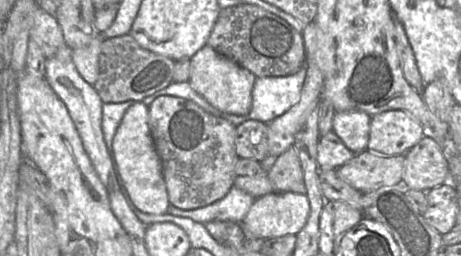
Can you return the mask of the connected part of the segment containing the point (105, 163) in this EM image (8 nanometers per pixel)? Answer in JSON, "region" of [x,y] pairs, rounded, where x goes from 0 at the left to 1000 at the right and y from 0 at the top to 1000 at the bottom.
{"region":[[[137,172],[121,215],[100,227],[98,309],[143,410],[156,469],[180,551],[180,566],[197,625],[197,637],[219,711],[234,742],[234,711],[243,656],[243,633],[221,512],[223,395],[204,348],[202,332],[187,320],[171,289],[156,234],[156,195],[145,172]]]}

